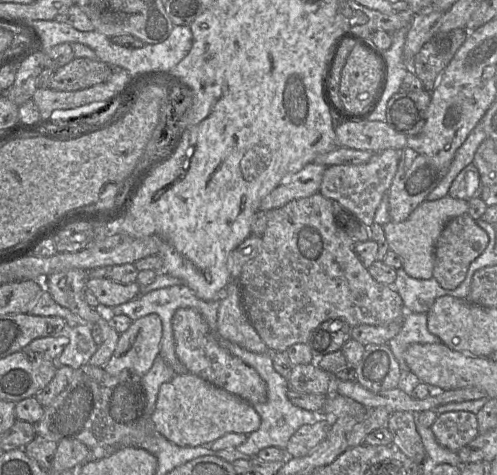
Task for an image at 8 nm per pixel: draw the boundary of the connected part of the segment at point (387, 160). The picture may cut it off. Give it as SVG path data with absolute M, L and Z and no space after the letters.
M388 148L374 153L365 164L328 166L320 186L320 193L338 202L341 206L356 215L364 224L374 223L374 216L384 193L390 188L399 162L399 150Z

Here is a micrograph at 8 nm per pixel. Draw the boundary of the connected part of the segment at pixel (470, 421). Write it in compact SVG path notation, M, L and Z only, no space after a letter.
M454 411L439 414L430 427L437 442L458 452L479 434L476 414L466 411Z

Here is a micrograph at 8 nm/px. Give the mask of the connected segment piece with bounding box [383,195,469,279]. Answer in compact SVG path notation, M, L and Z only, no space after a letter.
M449 195L432 201L426 199L413 210L406 220L402 222L390 220L383 225L389 248L401 257L402 269L409 276L416 279L433 277L434 251L439 235L449 220L467 213L468 208L467 200Z

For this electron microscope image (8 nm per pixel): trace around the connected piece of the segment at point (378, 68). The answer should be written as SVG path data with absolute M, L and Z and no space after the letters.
M356 45L341 70L338 98L349 112L364 113L375 104L384 79L384 64L369 48Z

